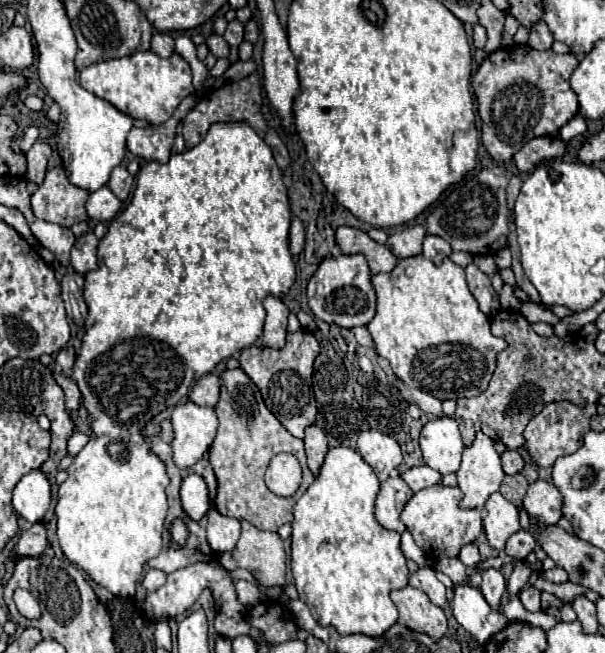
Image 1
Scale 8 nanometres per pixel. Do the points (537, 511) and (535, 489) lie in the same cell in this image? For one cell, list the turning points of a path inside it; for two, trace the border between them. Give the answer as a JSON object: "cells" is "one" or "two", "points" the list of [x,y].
{"cells":"one","points":[[534,500]]}

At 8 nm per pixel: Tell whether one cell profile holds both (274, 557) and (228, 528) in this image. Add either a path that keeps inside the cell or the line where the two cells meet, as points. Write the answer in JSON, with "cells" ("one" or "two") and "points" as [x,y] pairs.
{"cells":"two","points":[[216,555],[225,553],[226,551],[232,551],[232,549],[234,549],[241,535],[240,520]]}

